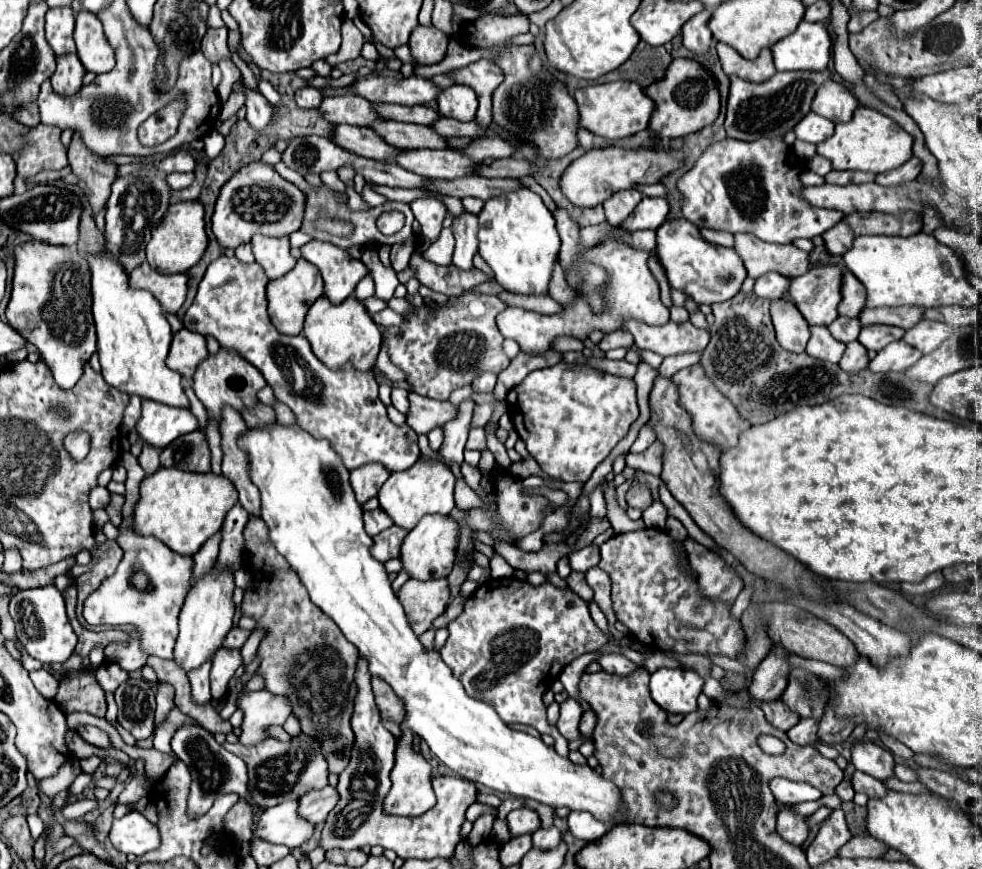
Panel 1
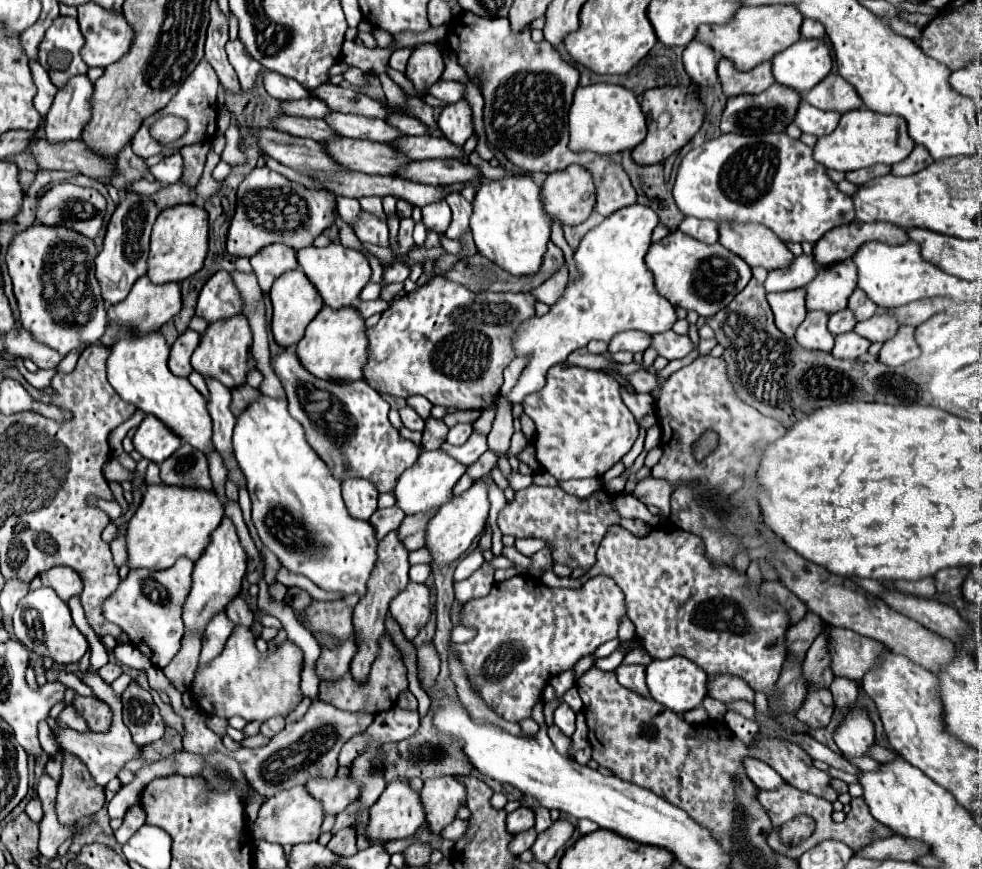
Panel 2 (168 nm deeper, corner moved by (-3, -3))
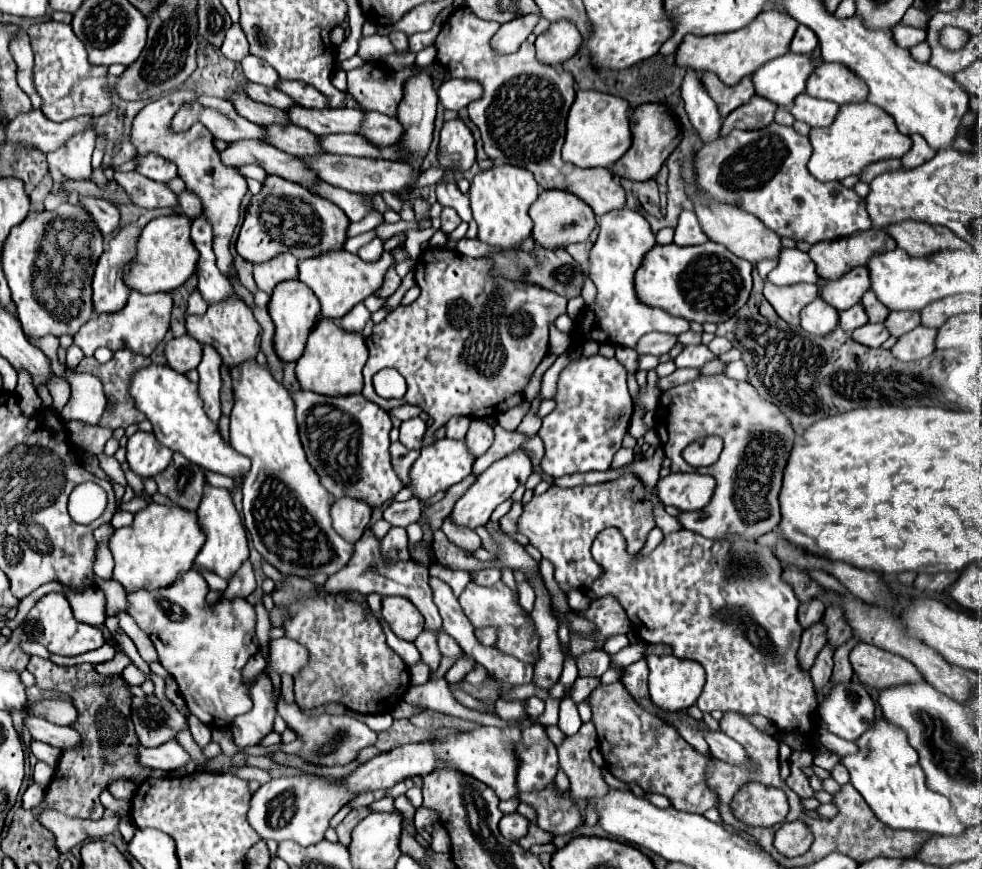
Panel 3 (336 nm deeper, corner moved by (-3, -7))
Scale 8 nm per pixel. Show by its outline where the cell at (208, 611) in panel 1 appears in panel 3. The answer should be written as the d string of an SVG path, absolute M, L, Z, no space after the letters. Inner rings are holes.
M206 484L204 488L204 498L196 510L200 526L204 528L206 534L206 544L202 546L202 550L196 556L196 568L200 570L208 570L218 574L224 580L230 580L238 568L242 566L244 560L248 560L248 540L246 540L246 530L242 526L242 520L232 504L232 496L228 490L224 488L214 488L210 484Z

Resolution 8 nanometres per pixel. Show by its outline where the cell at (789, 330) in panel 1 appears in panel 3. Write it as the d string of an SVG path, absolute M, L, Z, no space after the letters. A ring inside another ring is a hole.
M766 282L764 296L776 310L776 314L788 322L790 326L798 328L800 310L810 304L818 296L816 284L796 284L796 286L774 286Z

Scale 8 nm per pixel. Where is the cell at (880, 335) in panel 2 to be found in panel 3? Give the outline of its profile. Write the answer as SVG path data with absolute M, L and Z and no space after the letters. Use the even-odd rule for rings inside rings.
M890 312L884 326L890 332L890 336L902 336L906 332L910 332L912 328L916 328L920 324L918 320L918 312Z

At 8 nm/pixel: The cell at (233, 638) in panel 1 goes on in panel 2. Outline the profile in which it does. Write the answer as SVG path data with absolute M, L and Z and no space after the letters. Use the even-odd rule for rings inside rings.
M238 594L238 596L234 598L234 602L230 602L230 604L226 606L226 614L228 614L228 618L230 618L234 624L252 626L252 622L254 622L254 614L252 614L252 610L248 608L248 604L246 604L246 600L244 600L242 594Z

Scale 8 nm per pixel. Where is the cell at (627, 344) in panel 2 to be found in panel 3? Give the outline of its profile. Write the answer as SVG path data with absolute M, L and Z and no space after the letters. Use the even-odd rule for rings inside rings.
M650 332L650 334L644 334L638 340L638 346L634 346L634 350L638 354L654 354L654 356L660 356L660 354L666 354L674 344L676 344L676 336L660 334L660 332Z

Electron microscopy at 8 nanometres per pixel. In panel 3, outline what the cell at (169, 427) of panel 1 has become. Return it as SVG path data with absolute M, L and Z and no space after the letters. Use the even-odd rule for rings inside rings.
M138 430L134 436L128 438L126 450L126 458L132 472L136 472L142 478L160 474L172 460L172 452L166 446L158 444L152 432Z

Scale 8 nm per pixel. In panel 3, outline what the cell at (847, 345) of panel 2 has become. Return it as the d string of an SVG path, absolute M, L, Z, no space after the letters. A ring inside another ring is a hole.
M864 324L858 330L854 330L850 338L854 338L854 342L864 342L864 346L878 348L888 336L890 334L886 332L884 324Z

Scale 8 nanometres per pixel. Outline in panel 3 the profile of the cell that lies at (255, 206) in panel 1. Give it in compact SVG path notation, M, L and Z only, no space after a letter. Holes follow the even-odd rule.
M268 176L260 194L252 196L248 204L244 224L236 240L236 252L252 264L266 262L282 252L290 252L300 260L314 258L328 250L340 250L346 240L348 224L350 220L334 202L280 176Z

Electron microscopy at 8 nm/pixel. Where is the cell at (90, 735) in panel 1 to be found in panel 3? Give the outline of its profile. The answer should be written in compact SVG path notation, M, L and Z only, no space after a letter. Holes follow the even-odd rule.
M42 700L42 702L34 704L32 710L24 710L22 714L14 712L14 720L18 724L18 732L20 732L20 724L22 724L22 720L26 718L28 712L36 714L36 716L42 716L42 718L48 718L50 722L60 724L60 726L72 726L76 722L76 718L78 718L76 708L68 700Z

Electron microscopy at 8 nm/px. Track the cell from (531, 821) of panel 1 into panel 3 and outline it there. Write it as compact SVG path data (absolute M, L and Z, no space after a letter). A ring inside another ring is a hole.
M514 812L514 814L506 814L502 820L500 820L500 832L504 838L508 840L520 840L526 830L530 826L530 820L524 818L522 814Z

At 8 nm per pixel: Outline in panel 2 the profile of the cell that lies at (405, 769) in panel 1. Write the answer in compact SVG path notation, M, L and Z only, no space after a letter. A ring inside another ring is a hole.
M394 780L386 786L382 796L370 808L370 820L368 820L368 826L366 826L366 834L368 834L370 844L376 844L376 842L386 844L386 842L392 842L392 840L408 838L418 830L418 826L424 822L424 818L426 818L426 812L420 804L418 792L414 792L408 782Z

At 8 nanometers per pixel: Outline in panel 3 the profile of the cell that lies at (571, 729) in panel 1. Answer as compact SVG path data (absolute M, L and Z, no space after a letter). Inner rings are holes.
M562 698L562 702L560 702L560 720L558 720L558 728L560 728L566 736L570 736L570 734L576 734L580 726L582 726L582 722L580 722L576 704L574 704L570 698Z

